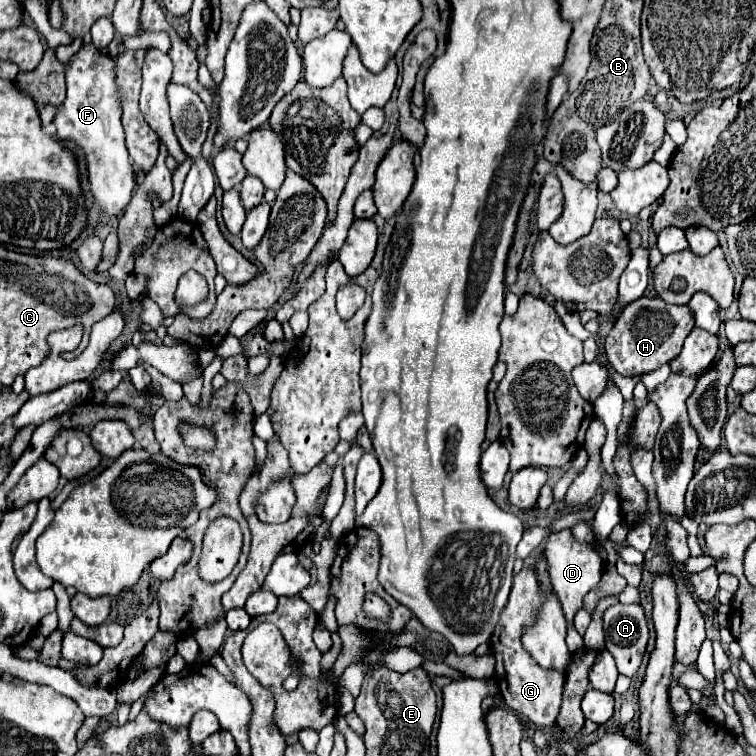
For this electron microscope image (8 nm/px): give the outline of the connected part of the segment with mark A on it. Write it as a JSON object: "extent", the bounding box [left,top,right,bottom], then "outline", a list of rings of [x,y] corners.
{"extent":[603,604,649,676],"outline":[[[615,604],[605,612],[603,620],[607,650],[613,654],[619,674],[635,676],[649,642],[649,626],[643,608],[639,604]]]}

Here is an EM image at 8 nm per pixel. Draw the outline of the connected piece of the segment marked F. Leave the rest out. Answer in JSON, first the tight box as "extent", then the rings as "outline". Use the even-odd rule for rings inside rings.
{"extent":[55,44,135,214],"outline":[[[93,44],[81,46],[77,54],[65,64],[67,98],[55,116],[57,136],[63,142],[75,142],[87,152],[91,192],[105,214],[119,214],[131,200],[135,176],[125,148],[125,134],[121,126],[121,106],[115,84],[115,60],[101,54]]]}

